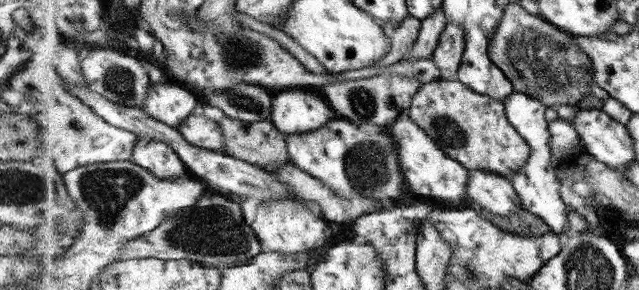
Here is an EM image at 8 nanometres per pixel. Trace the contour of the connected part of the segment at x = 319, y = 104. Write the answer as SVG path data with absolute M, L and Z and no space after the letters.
M308 88L284 90L279 92L274 102L272 121L283 132L289 135L308 133L323 128L328 121L338 118L322 95L306 94Z

